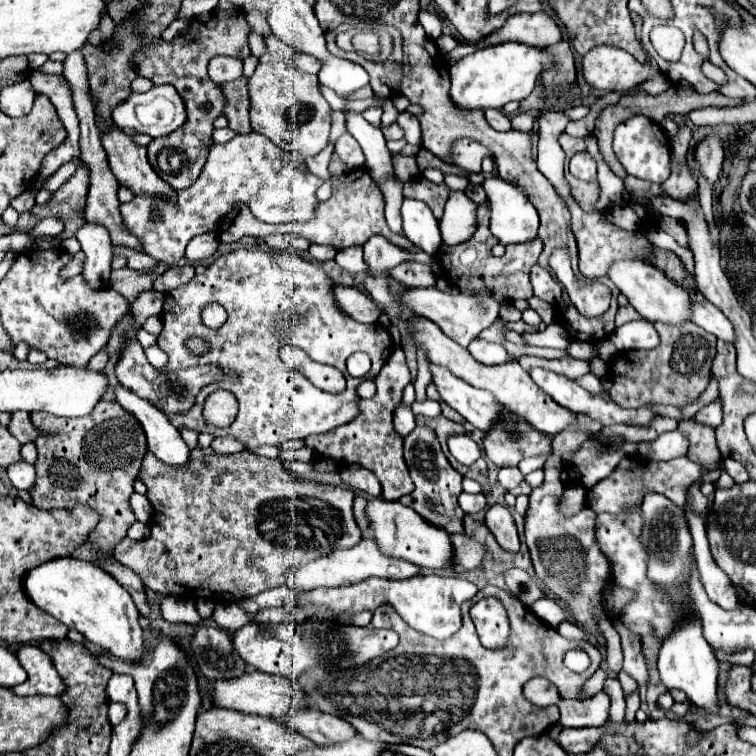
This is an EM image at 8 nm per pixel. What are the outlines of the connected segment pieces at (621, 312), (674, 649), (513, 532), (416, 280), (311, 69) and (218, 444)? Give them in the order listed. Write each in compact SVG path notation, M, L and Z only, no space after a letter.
M619 306L615 324L621 326L621 324L625 324L625 322L629 322L629 320L639 320L639 318L641 318L641 316L639 316L639 312L637 312L633 306Z
M687 620L679 626L675 628L675 632L665 640L665 644L659 650L661 680L669 690L671 688L683 690L697 708L709 710L709 712L719 712L719 698L717 698L719 660L715 658L713 648L709 648L707 640L703 638L701 624L697 620Z
M493 504L485 514L485 524L487 524L487 528L491 530L491 534L495 536L495 540L499 542L499 546L503 550L509 550L509 552L519 550L517 528L515 528L511 512L505 506Z
M403 262L397 268L391 268L387 272L393 280L409 286L409 288L429 288L435 286L435 276L431 272L431 266L419 264L419 262Z
M301 52L293 54L291 64L293 64L293 68L299 68L301 72L307 72L307 74L317 74L319 68L321 68L321 64L319 64L319 60L315 56L301 54Z
M225 436L225 438L215 438L211 442L211 448L215 450L215 454L235 454L235 452L243 452L245 446L241 440Z

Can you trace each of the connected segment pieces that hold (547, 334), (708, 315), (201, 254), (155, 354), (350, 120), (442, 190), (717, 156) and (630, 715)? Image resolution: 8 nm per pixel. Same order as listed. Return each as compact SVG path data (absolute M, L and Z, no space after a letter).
M551 324L547 326L545 330L537 332L537 334L527 334L525 336L525 342L529 346L547 346L547 348L567 348L569 342L571 342L571 336L569 332L559 324Z
M703 300L703 302L695 302L691 306L691 310L693 310L693 318L691 320L697 326L701 326L707 332L711 332L719 340L725 340L725 342L733 344L733 336L735 336L733 324L729 324L727 316L717 306L713 306L707 300Z
M209 232L209 234L201 234L201 236L195 236L189 246L187 246L187 260L191 262L201 262L201 260L207 260L215 254L219 246L219 238L217 238L217 232Z
M149 346L149 348L147 348L147 360L149 360L155 368L163 368L169 358L165 356L165 352L161 352L161 348Z
M345 110L345 122L349 134L359 142L363 148L363 154L367 158L367 172L371 180L379 186L385 180L393 180L395 172L391 166L391 152L385 146L383 132L375 126L371 126L361 112L351 112Z
M423 176L403 184L403 196L425 202L431 208L431 212L435 214L437 220L443 216L443 208L445 208L445 202L449 198L449 192L451 192L449 186L433 184L431 180L427 180Z
M717 136L705 138L697 148L695 148L695 158L699 162L699 172L701 176L713 184L717 180L717 174L723 164L723 144Z
M637 689L633 694L627 696L626 700L626 714L625 722L631 723L635 721L635 714L640 708L639 690Z

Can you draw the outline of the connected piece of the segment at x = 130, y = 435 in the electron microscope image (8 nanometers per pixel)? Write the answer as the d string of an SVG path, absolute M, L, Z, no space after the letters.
M101 400L95 410L89 416L83 418L57 418L53 414L45 412L33 412L31 422L41 428L45 434L37 438L37 484L31 490L33 504L41 510L53 510L53 508L71 508L75 504L87 504L95 508L101 516L99 524L91 531L89 538L81 548L73 552L75 558L87 560L97 564L99 556L111 556L113 548L127 536L129 526L135 522L133 510L129 506L129 496L133 494L133 482L137 480L143 456L147 452L147 440L141 424L121 408L117 402L105 402Z

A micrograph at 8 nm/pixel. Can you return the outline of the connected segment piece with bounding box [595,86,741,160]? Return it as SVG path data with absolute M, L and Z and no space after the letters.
M677 86L677 88L669 88L661 94L647 94L647 92L629 92L629 94L623 94L619 98L617 104L605 108L605 112L597 118L597 124L595 124L595 136L599 140L599 152L605 160L617 160L613 150L611 150L611 134L615 130L615 126L631 116L647 116L649 120L655 120L655 122L661 122L665 116L669 114L689 114L691 110L695 108L701 108L701 106L741 106L741 100L731 100L719 92L711 92L711 94L699 94L695 92L693 88L685 88L685 86Z

